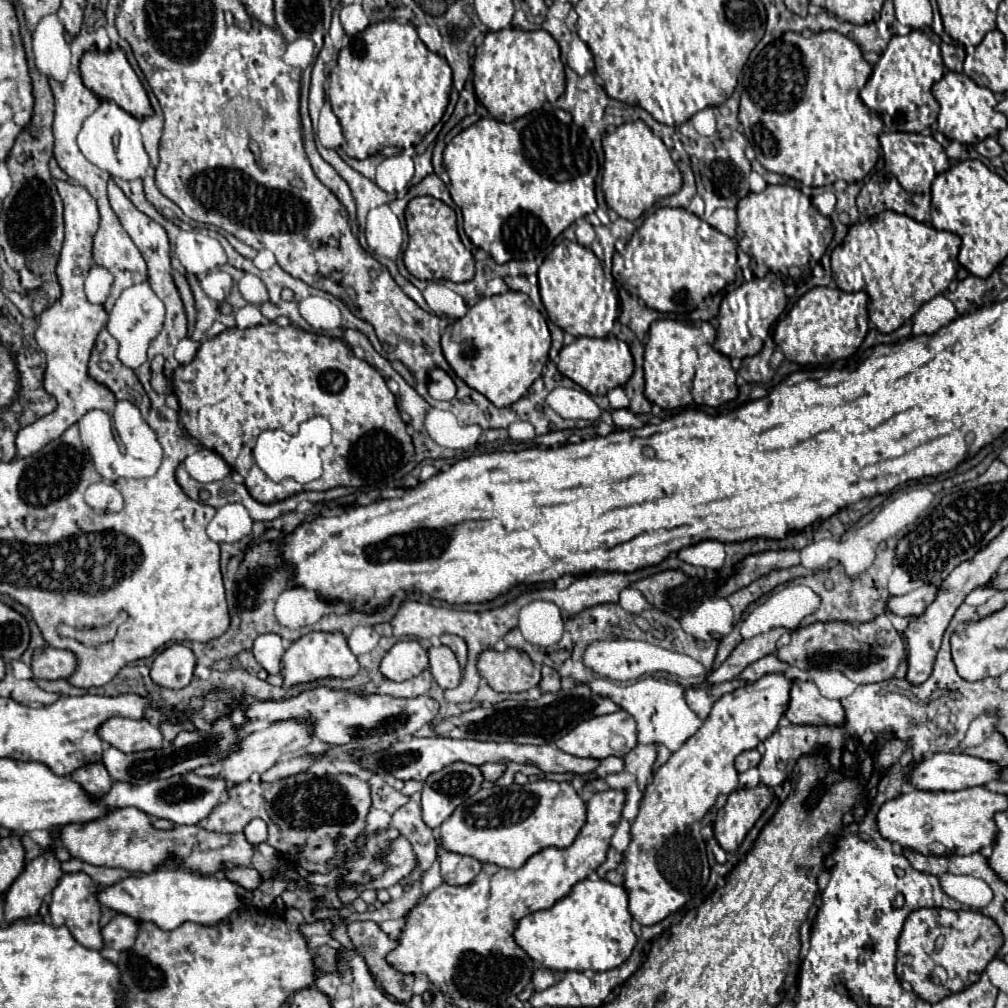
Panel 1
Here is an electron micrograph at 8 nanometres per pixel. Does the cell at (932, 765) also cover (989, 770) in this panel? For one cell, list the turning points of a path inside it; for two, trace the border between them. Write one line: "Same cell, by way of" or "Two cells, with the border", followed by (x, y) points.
Same cell, by way of (933, 764)

